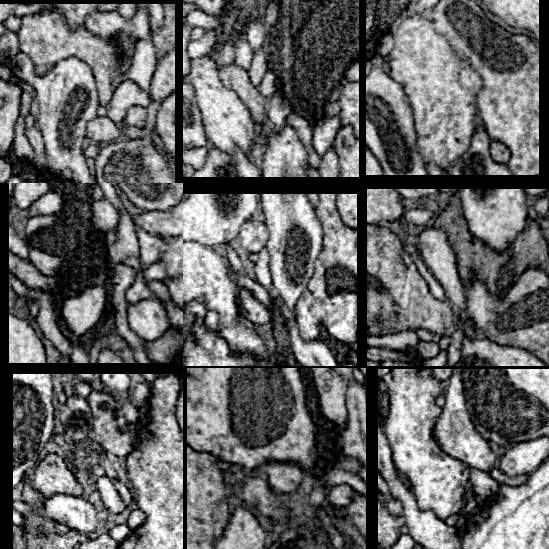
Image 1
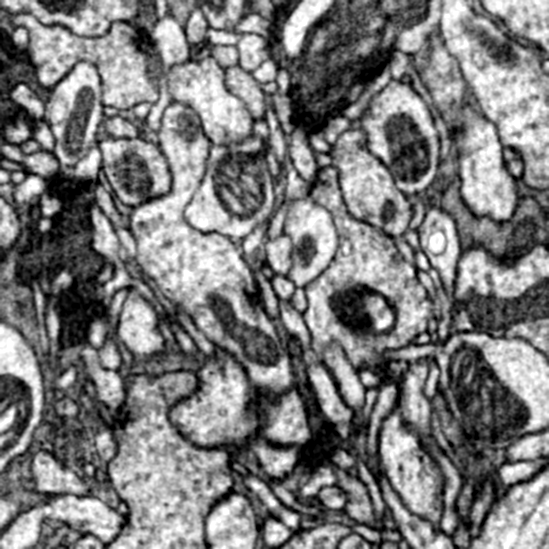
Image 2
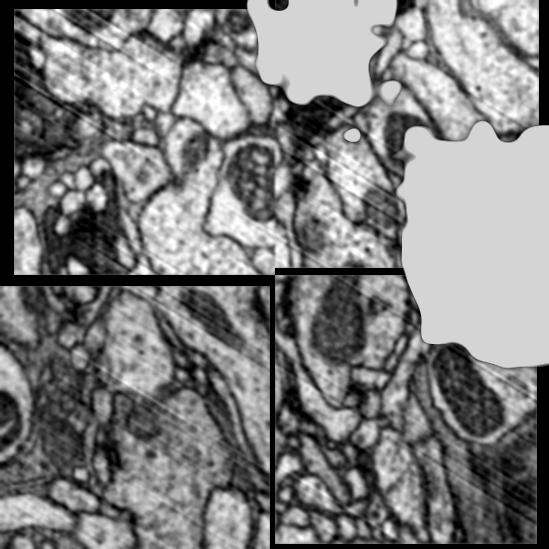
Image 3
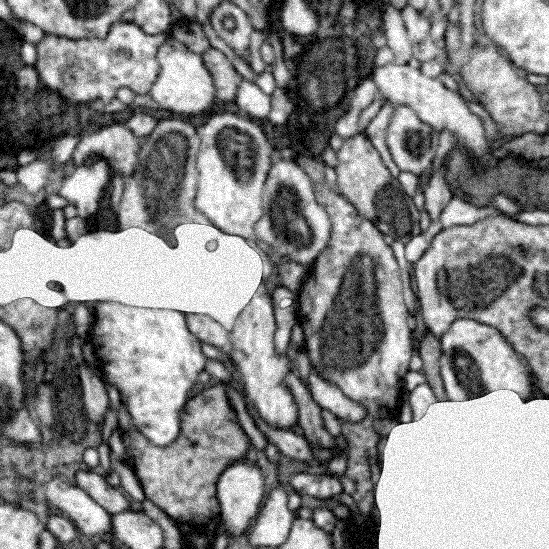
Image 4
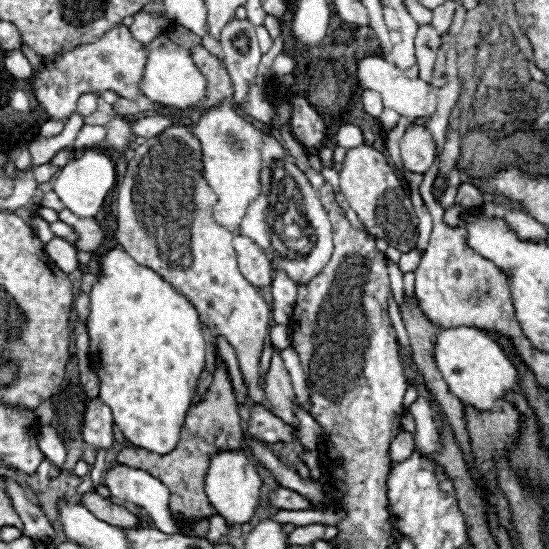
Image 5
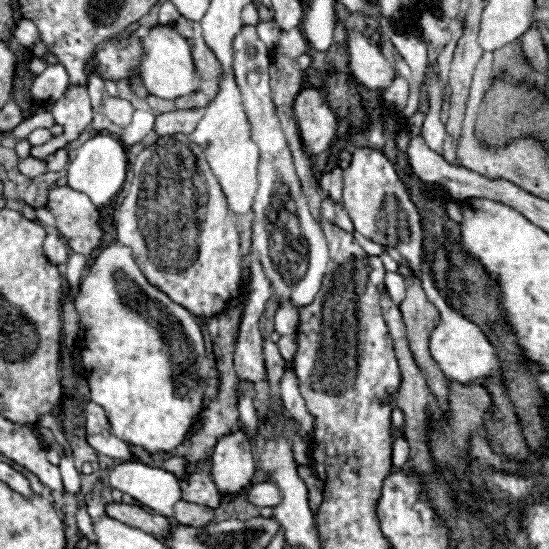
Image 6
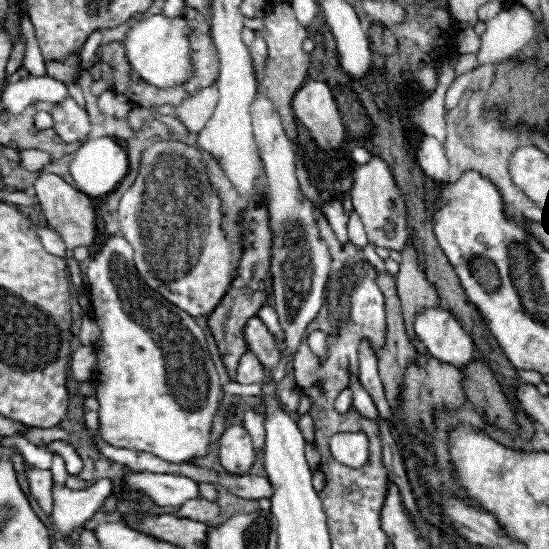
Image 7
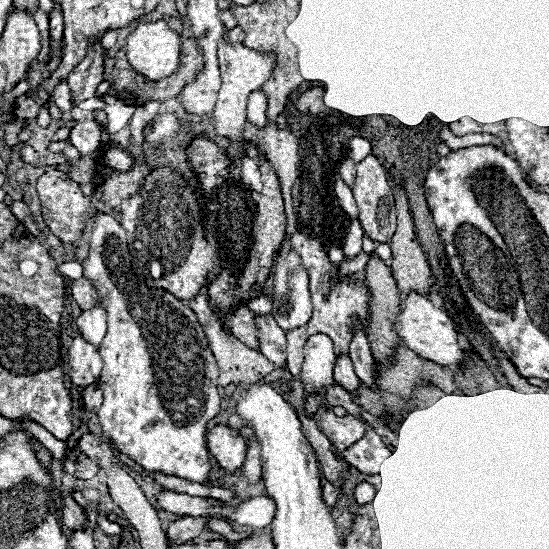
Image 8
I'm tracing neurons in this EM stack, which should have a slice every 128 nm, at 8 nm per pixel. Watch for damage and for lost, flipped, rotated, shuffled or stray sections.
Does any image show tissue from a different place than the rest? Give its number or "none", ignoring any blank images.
none

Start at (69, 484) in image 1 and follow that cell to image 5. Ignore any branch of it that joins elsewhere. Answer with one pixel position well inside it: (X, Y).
(118, 517)

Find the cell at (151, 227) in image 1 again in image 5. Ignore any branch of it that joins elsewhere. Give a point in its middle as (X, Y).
(231, 145)

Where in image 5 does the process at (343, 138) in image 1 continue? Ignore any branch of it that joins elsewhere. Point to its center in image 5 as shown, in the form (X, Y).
(373, 189)

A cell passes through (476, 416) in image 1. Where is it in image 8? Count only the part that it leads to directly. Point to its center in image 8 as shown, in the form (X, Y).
(428, 331)

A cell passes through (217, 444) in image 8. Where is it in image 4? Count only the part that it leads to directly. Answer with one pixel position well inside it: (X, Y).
(241, 488)

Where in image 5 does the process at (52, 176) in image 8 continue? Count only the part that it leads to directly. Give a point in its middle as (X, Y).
(88, 233)

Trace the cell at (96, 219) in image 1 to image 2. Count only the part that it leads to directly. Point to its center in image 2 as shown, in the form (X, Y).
(127, 239)

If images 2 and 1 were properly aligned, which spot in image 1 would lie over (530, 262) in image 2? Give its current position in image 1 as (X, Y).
(531, 267)

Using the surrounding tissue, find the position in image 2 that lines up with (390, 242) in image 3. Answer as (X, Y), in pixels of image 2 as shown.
(400, 249)

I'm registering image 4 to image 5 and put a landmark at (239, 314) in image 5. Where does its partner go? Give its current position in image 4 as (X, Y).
(245, 323)

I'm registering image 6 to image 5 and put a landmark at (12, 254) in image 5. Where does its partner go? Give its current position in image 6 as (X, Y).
(8, 250)

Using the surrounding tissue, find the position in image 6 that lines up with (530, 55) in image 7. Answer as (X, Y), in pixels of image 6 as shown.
(532, 39)

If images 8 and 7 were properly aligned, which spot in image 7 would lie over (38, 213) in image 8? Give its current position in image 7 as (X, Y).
(40, 216)

